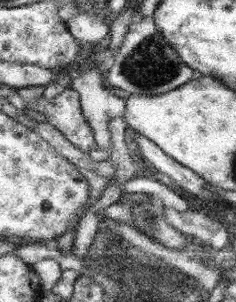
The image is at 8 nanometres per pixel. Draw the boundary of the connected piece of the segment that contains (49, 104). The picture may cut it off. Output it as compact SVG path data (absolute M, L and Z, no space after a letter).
M72 87L53 99L39 96L28 107L45 115L46 121L62 131L79 149L97 149L96 135L82 112L80 93Z

